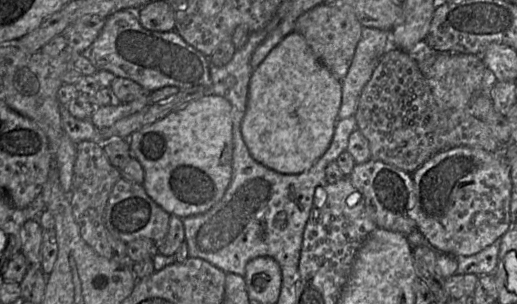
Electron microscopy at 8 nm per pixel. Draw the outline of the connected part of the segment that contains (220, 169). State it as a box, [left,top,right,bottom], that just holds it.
[129,92,232,219]

